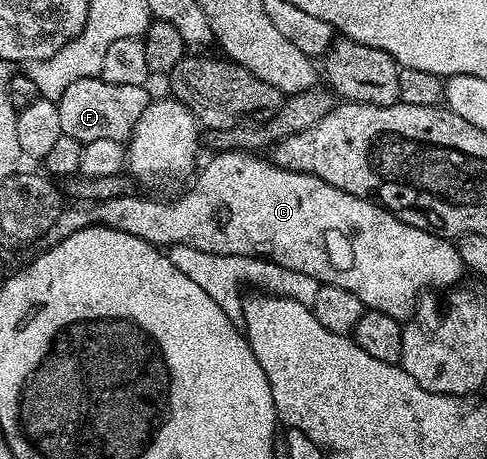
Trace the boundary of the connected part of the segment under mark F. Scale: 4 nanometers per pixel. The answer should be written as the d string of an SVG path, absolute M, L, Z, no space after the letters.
M78 78L65 88L57 101L57 113L61 115L61 132L73 136L73 140L85 143L89 140L117 140L126 143L137 128L137 120L153 101L147 86L137 84L109 84L104 78Z

